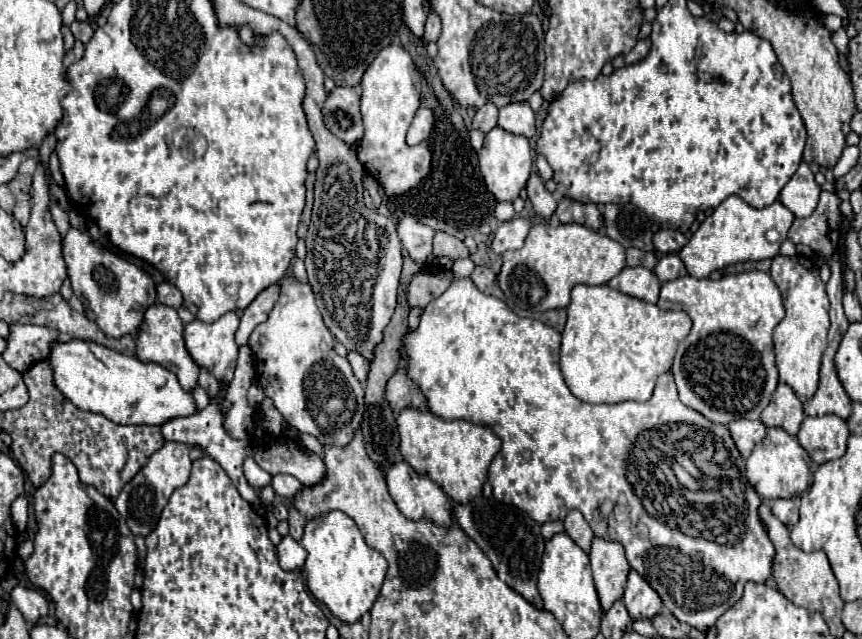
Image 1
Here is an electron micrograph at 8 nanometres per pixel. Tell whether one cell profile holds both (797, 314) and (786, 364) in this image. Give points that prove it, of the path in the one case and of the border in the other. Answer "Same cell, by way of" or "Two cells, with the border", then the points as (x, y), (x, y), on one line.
Same cell, by way of (794, 338)

